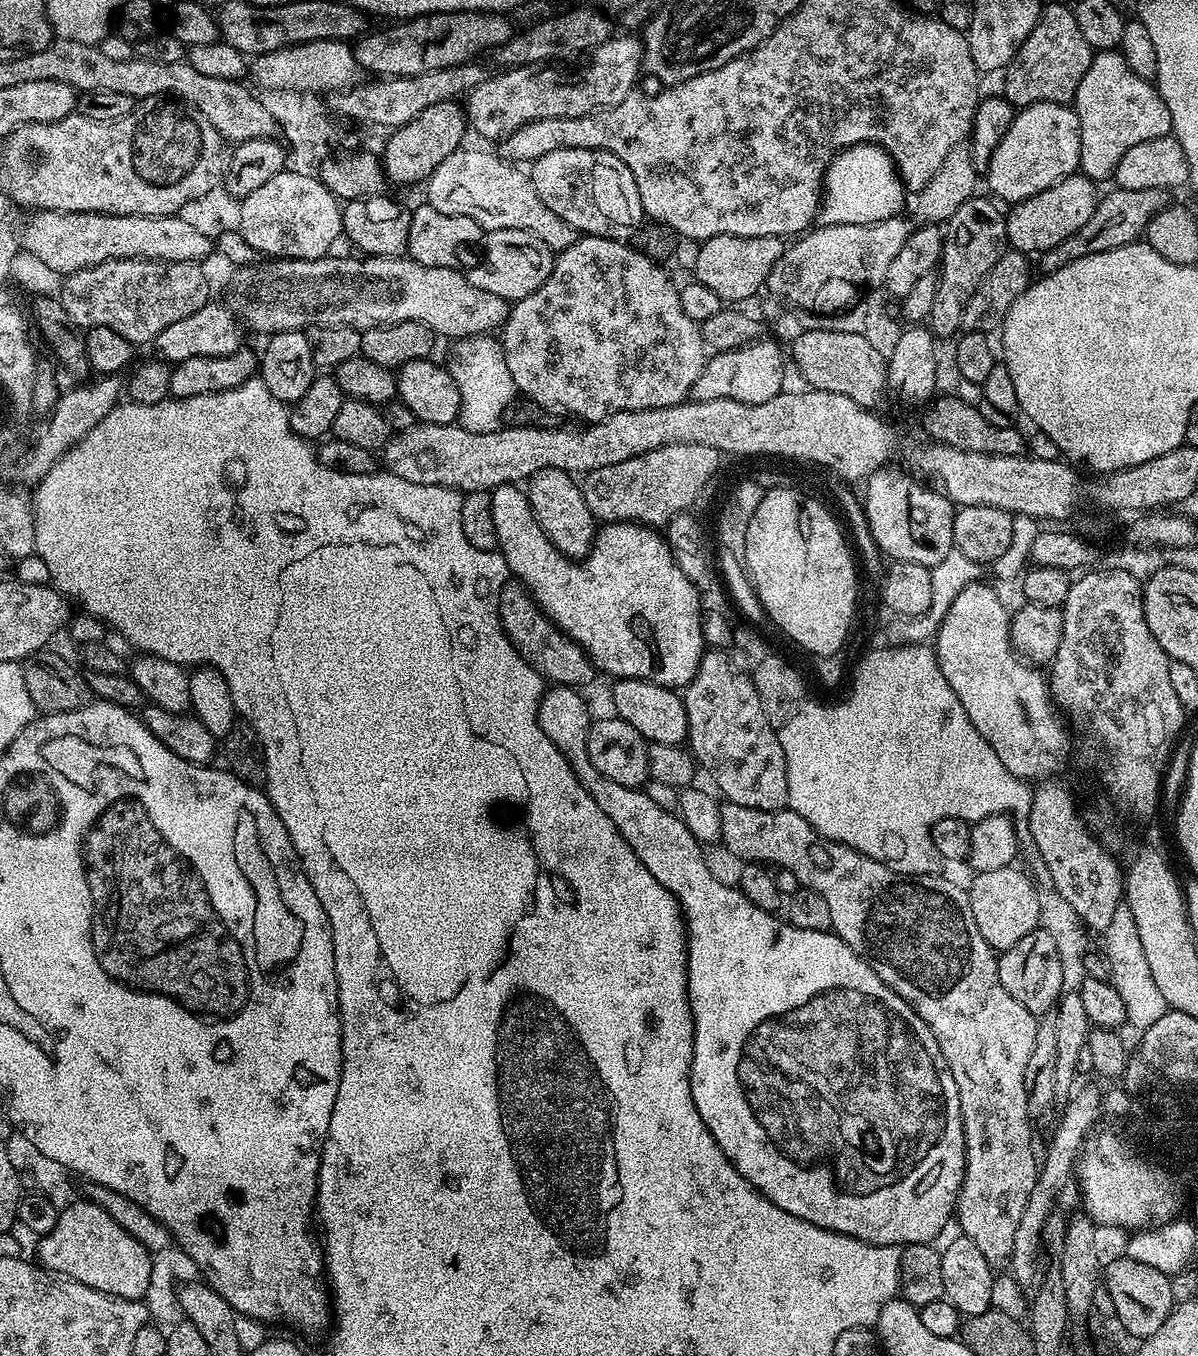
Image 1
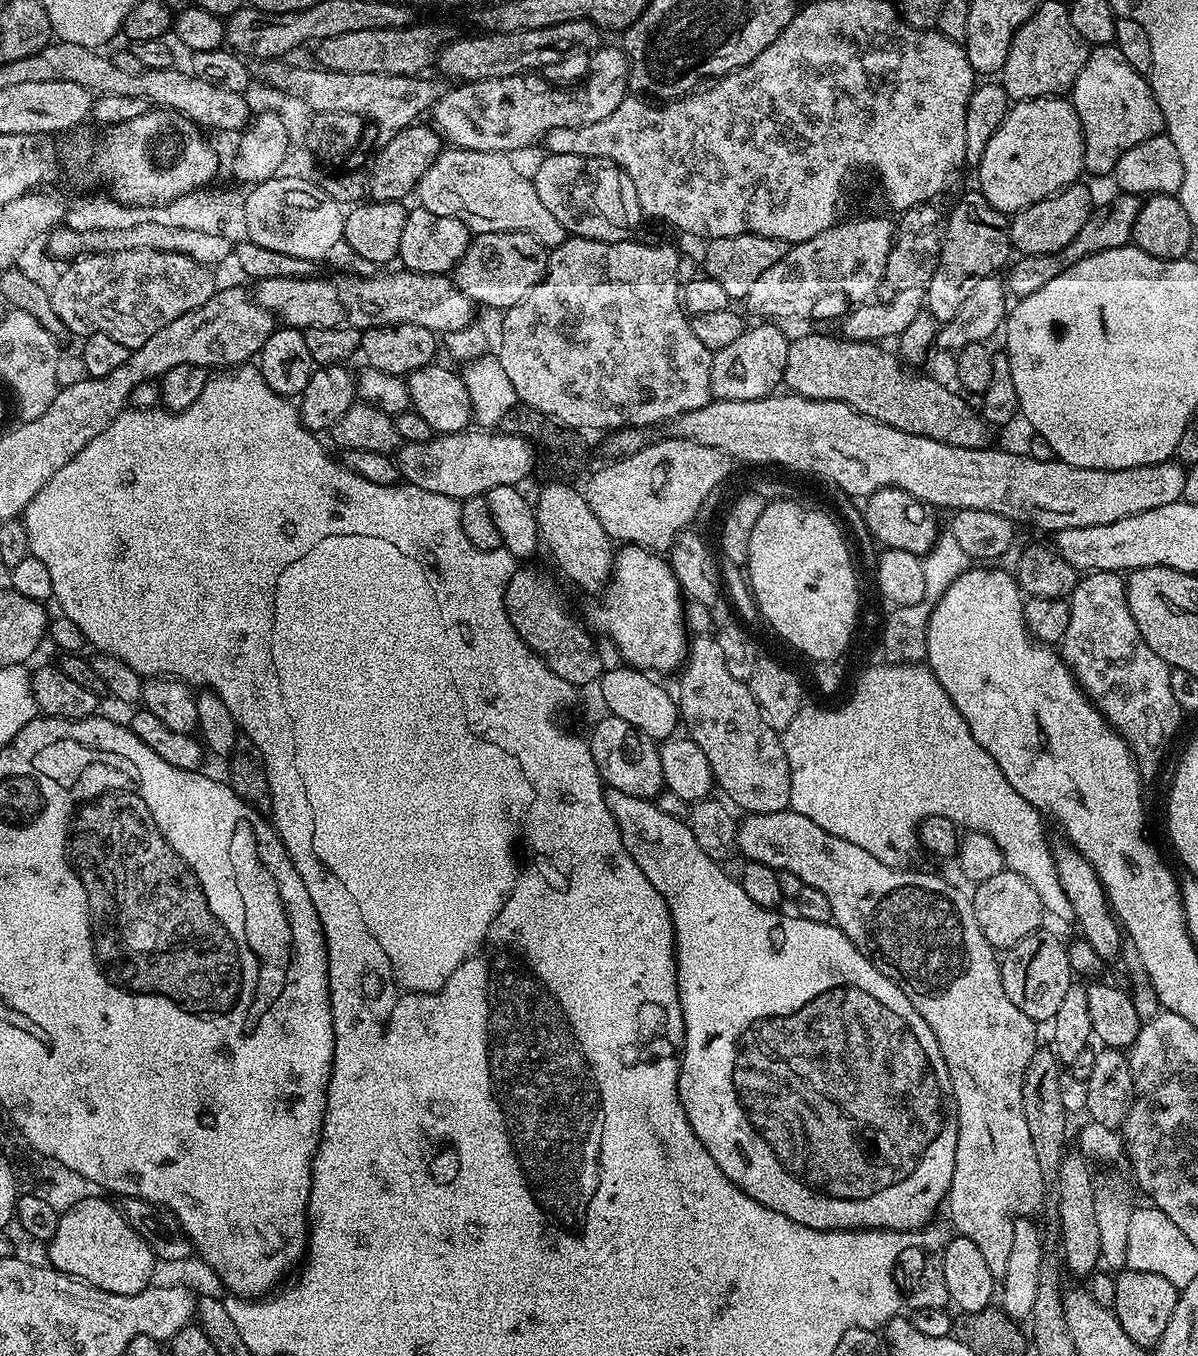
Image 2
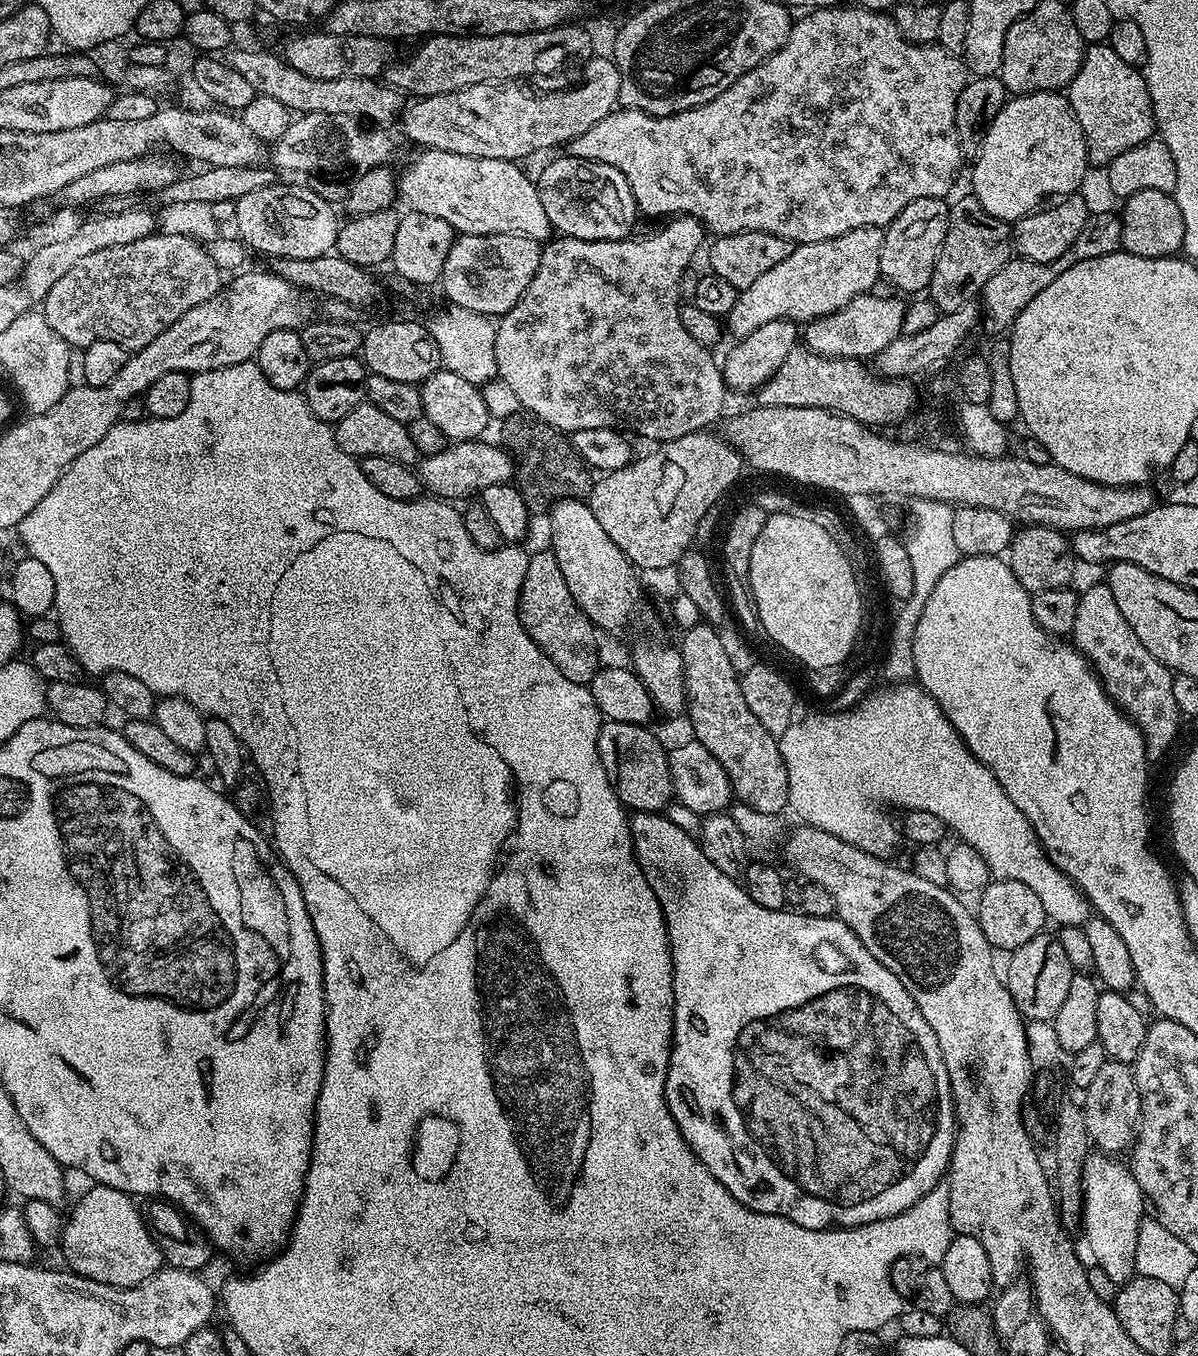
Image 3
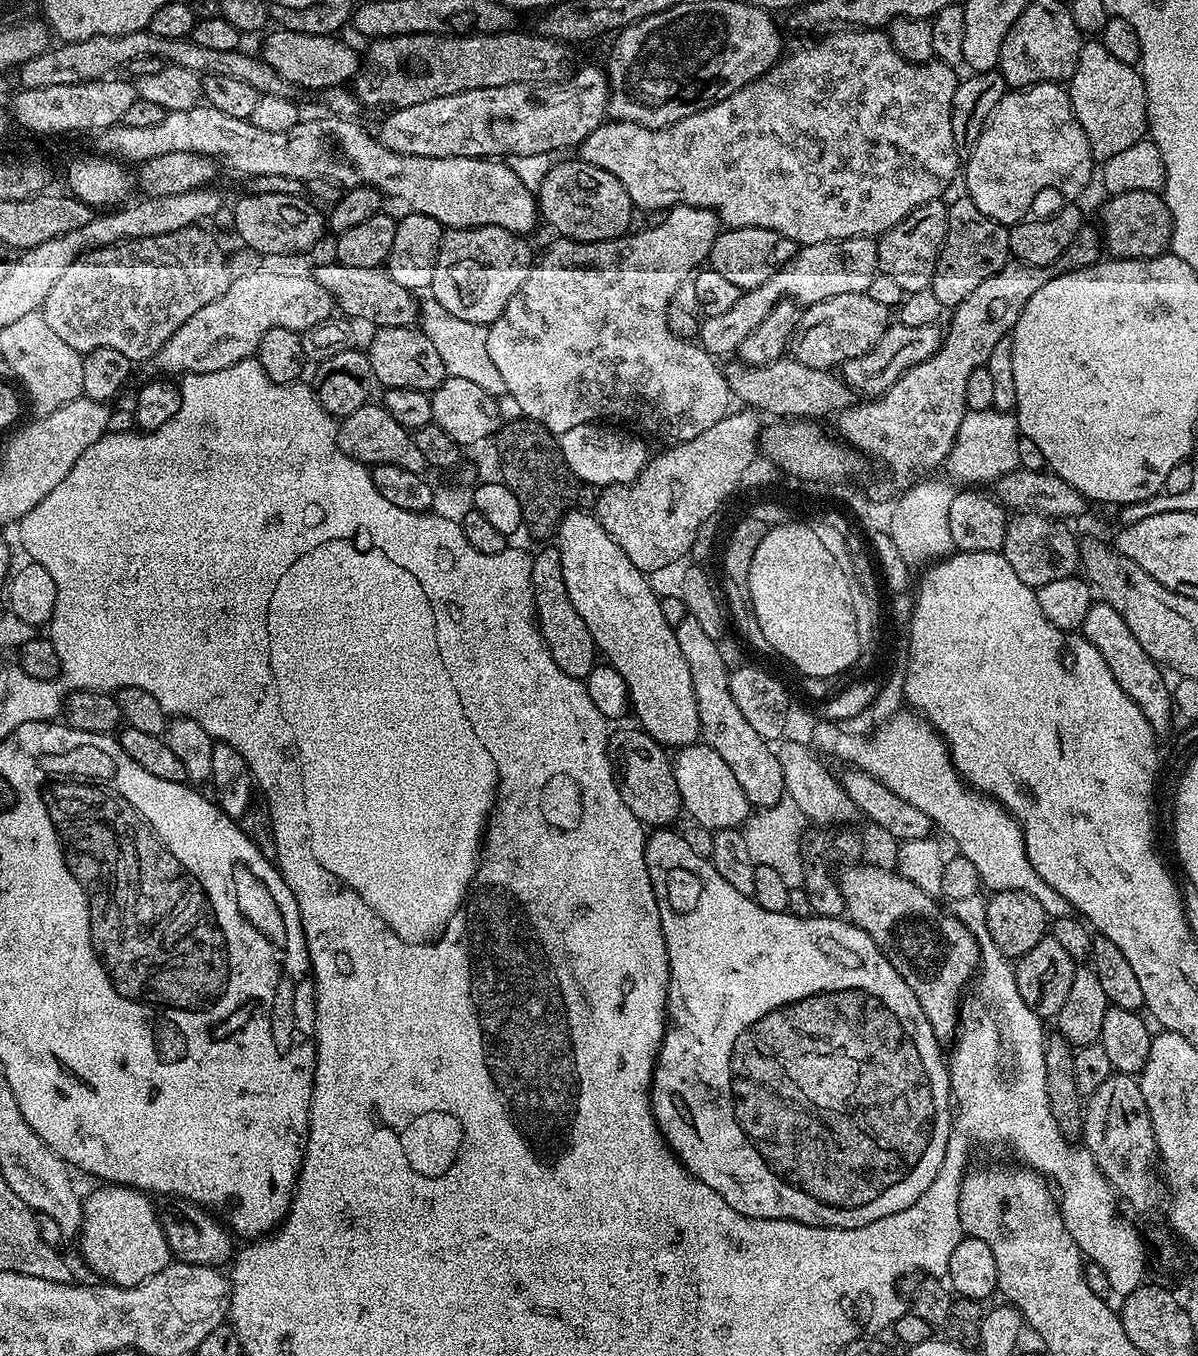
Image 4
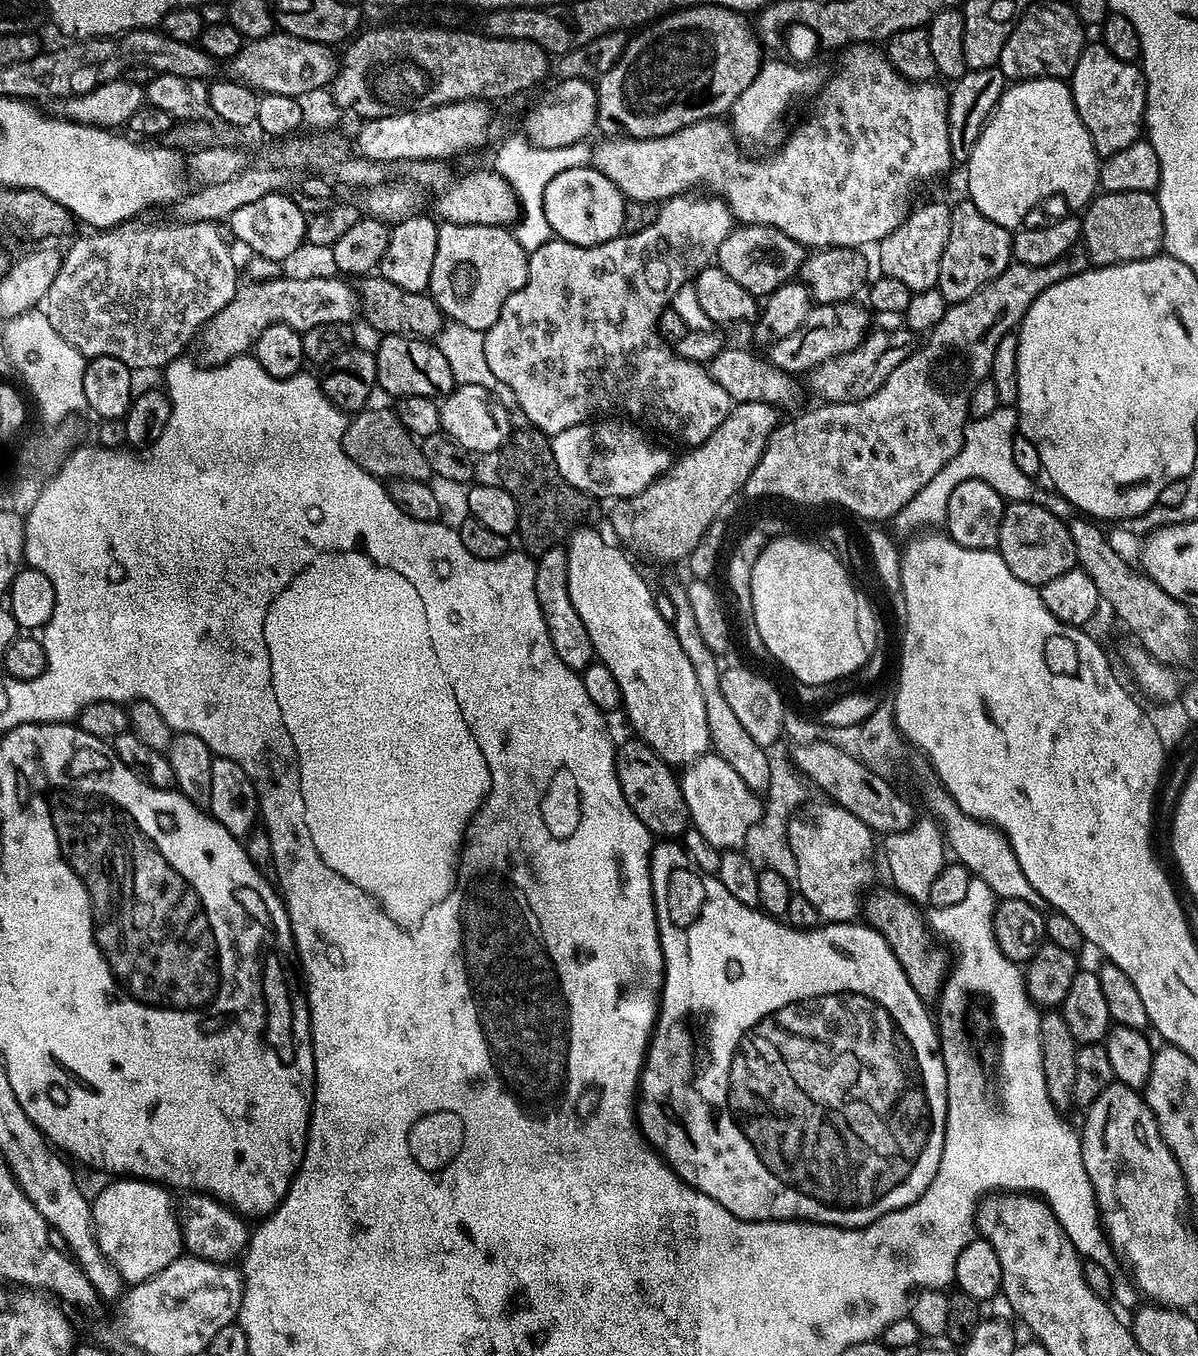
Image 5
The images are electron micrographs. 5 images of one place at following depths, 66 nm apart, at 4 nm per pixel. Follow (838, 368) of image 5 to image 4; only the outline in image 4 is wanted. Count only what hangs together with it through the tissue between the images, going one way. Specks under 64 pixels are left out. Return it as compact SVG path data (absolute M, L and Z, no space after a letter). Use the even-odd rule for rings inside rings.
M899 322L889 323L887 330L878 338L878 342L866 354L858 354L858 358L850 358L842 366L842 379L853 393L864 398L876 398L885 392L890 385L898 382L906 370L918 366L918 362L926 362L930 354L939 350L944 340L944 332L939 323L926 326L906 326Z

